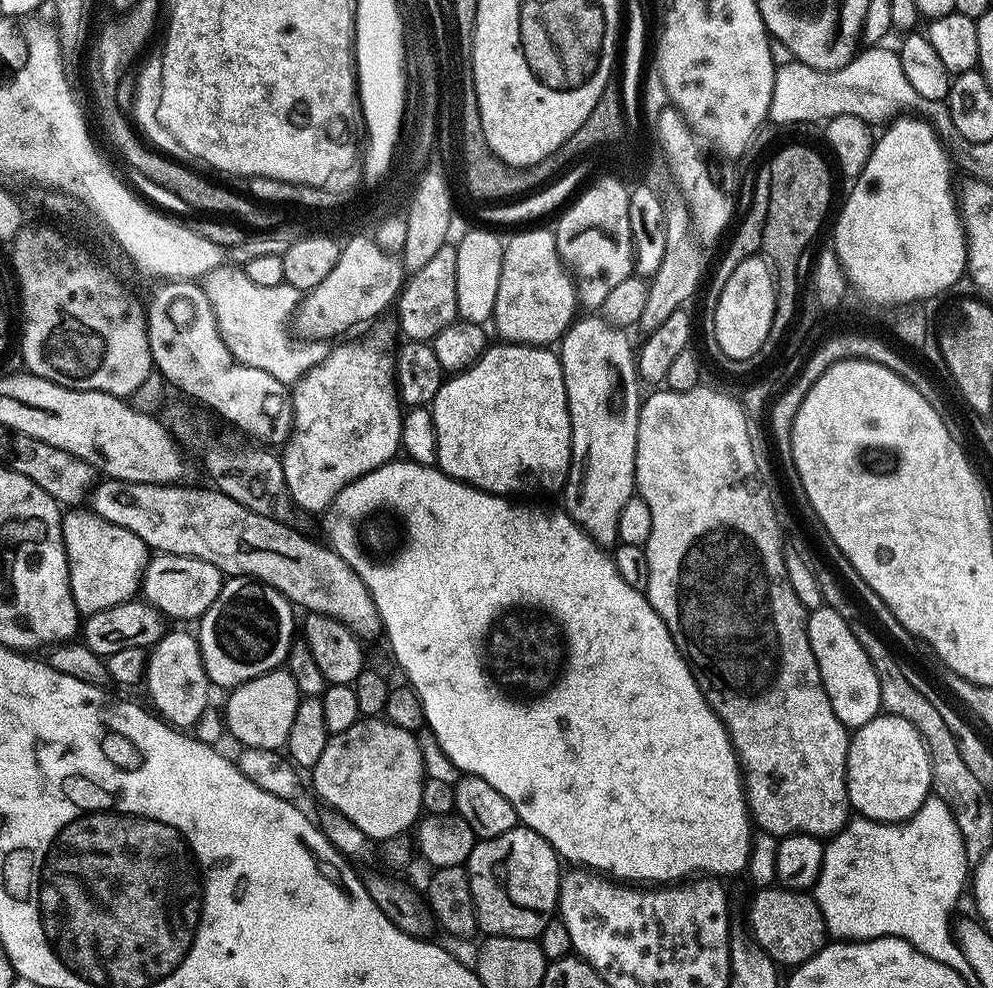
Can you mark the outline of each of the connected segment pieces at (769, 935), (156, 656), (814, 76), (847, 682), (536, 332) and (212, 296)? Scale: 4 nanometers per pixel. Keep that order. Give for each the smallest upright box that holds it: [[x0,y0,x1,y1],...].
[[748,886,826,966],[143,631,210,730],[768,48,953,133],[808,606,881,730],[492,226,577,346],[206,266,330,386]]

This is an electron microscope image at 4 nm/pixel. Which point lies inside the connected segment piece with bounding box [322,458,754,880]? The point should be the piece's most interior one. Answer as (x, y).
(539, 671)

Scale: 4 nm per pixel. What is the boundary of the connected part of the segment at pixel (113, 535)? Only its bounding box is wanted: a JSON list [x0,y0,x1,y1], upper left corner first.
[60,510,150,618]

